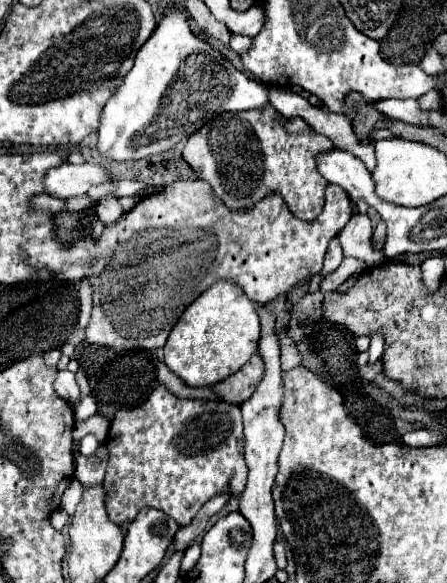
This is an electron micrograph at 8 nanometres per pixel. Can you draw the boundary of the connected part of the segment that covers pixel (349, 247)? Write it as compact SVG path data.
M352 213L346 227L338 233L338 241L342 243L344 257L354 257L358 261L364 261L368 267L380 265L386 257L380 251L374 251L374 247L370 245L372 231L374 229L368 215Z

